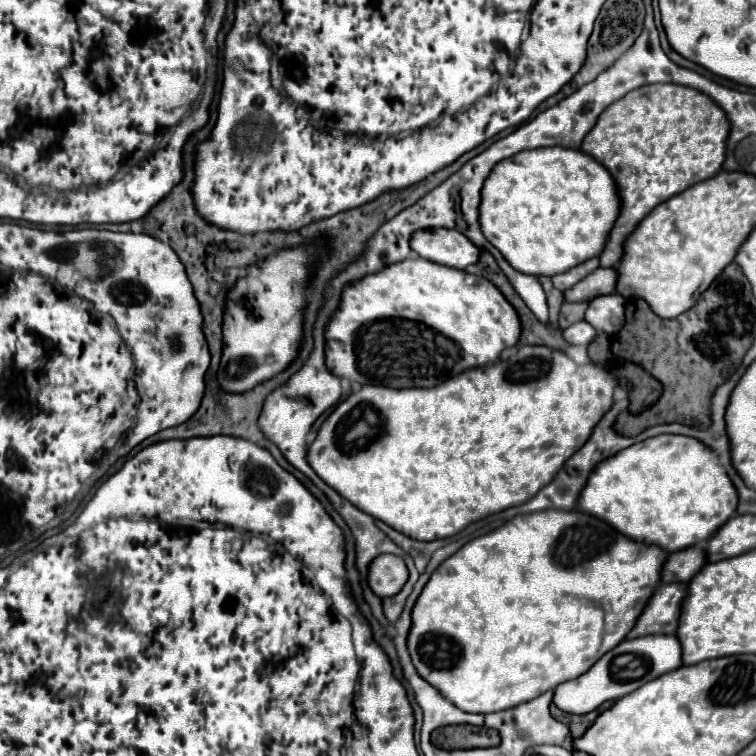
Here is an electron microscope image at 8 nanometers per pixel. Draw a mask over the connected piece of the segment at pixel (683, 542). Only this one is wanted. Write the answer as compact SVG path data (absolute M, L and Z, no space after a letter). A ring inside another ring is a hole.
M658 435L636 443L620 451L612 459L600 463L600 467L596 467L596 471L592 473L592 479L588 479L578 507L604 519L626 537L644 543L656 543L672 553L698 545L712 537L734 515L738 507L738 491L730 481L726 469L718 463L716 453L708 445L686 435Z

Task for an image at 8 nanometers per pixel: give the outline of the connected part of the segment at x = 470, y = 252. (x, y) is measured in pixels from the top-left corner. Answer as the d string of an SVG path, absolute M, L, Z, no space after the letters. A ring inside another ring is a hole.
M452 229L416 231L412 237L412 249L418 257L452 269L466 269L468 265L476 265L480 259L480 249L460 231Z

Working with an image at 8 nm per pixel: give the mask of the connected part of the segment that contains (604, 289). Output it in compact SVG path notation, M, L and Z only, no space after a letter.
M598 267L594 273L590 273L578 285L574 285L568 293L564 293L564 297L568 301L592 301L594 297L612 293L616 287L616 279L618 279L616 269Z

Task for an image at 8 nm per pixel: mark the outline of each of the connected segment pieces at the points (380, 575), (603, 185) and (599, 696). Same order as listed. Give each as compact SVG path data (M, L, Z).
M378 555L372 561L368 583L378 597L398 595L408 581L408 569L398 555Z
M528 149L512 159L500 161L488 175L482 189L480 225L484 237L506 257L506 261L528 275L554 277L592 257L598 257L620 215L618 185L610 171L580 149Z
M646 635L638 639L622 641L618 647L608 651L598 663L594 663L584 675L564 681L554 691L554 703L566 713L584 715L598 709L606 701L620 699L648 681L674 671L682 665L682 645L676 635Z

